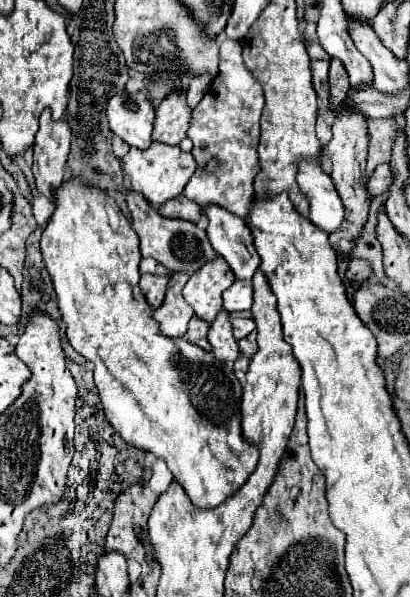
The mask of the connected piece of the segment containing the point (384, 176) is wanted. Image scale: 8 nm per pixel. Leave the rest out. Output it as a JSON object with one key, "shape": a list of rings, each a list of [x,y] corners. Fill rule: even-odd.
{"shape":[[[387,163],[379,165],[375,169],[375,173],[369,177],[367,181],[367,189],[371,195],[381,195],[389,189],[389,185],[393,183],[393,173],[391,173],[391,167]]]}

